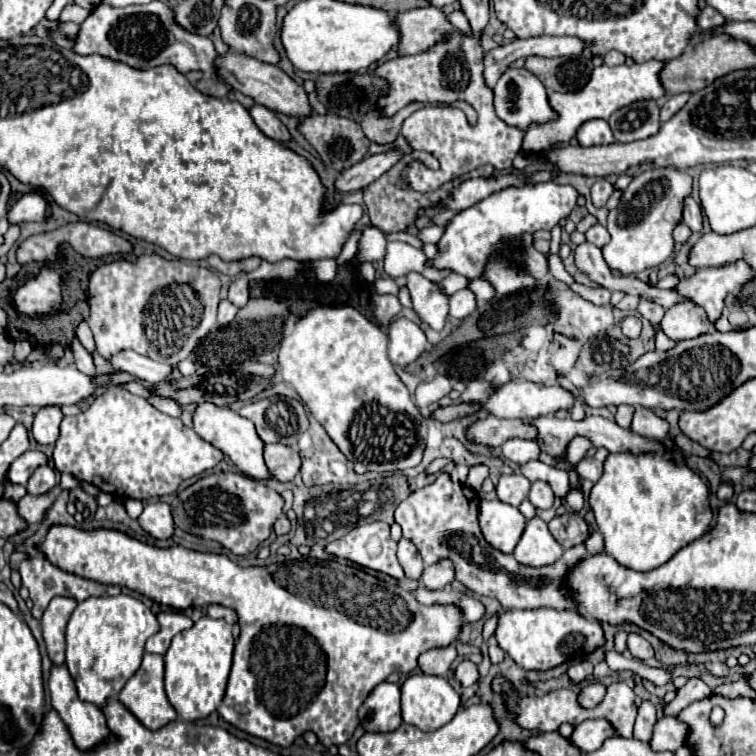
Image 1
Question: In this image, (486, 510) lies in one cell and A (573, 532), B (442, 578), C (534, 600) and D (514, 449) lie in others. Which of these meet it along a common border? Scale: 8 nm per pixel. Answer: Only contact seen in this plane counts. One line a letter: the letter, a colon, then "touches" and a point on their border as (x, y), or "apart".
A: apart
B: apart
C: touches (484, 536)
D: apart

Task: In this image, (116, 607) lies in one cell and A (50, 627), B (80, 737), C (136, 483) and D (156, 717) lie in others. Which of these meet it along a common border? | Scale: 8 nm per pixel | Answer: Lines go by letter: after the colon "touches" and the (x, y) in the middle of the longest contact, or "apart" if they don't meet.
A: touches (64, 632)
B: touches (77, 690)
C: apart
D: touches (132, 675)

